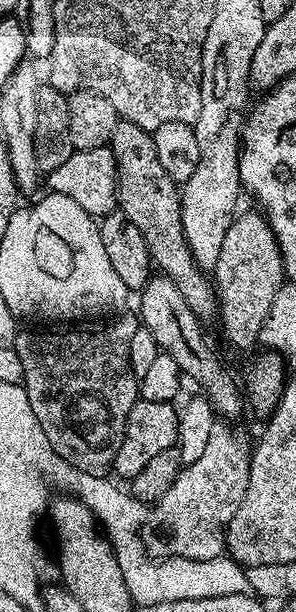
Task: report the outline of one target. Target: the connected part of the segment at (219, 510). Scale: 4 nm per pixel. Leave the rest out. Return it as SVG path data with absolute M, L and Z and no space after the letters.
M217 422L197 462L179 472L177 482L165 490L143 524L143 548L155 560L217 560L225 552L225 537L233 514L245 498L251 469L247 440L227 422Z

